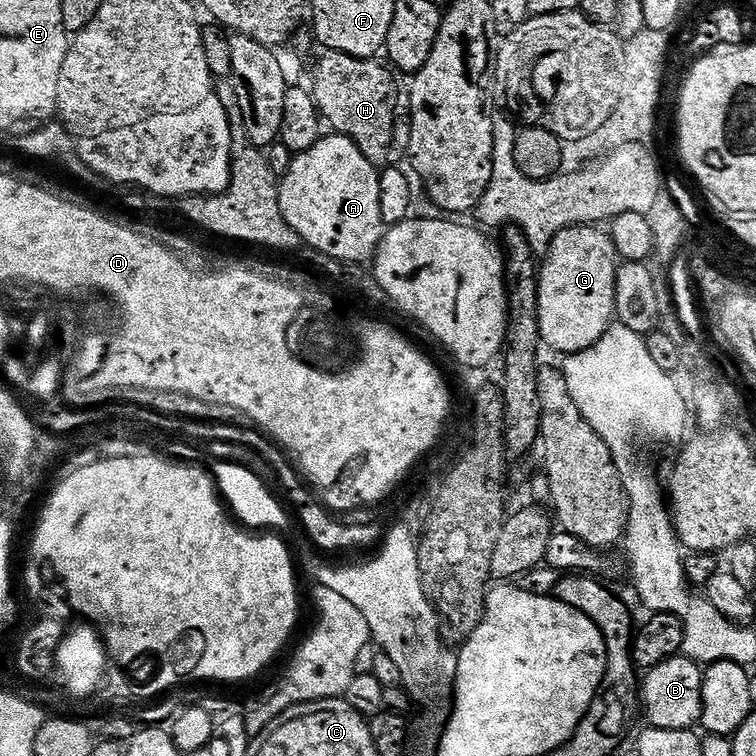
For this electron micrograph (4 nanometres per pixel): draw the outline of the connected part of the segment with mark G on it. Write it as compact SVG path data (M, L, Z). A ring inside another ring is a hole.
M577 226L558 233L538 268L540 339L556 352L581 352L606 330L616 317L615 278L618 255L609 233L600 226Z

